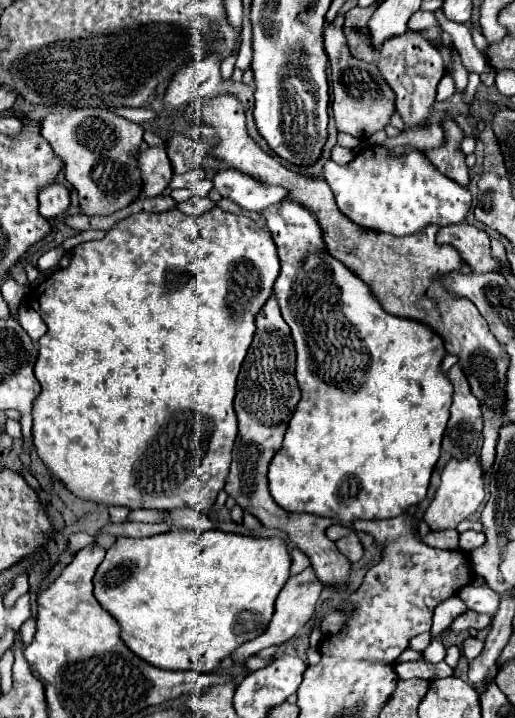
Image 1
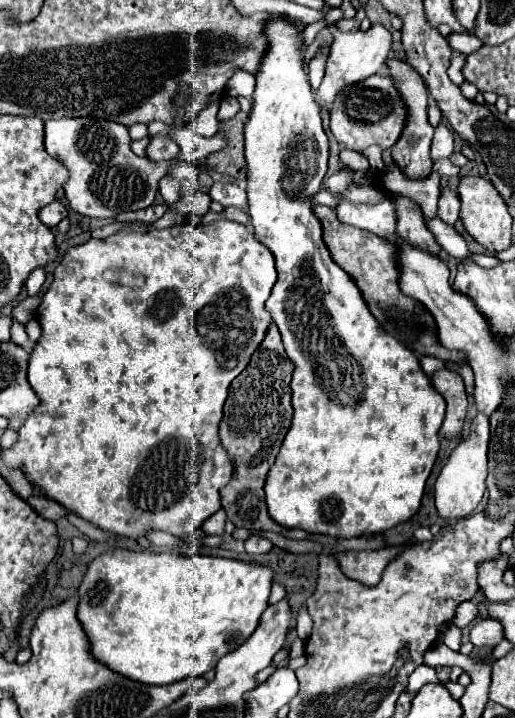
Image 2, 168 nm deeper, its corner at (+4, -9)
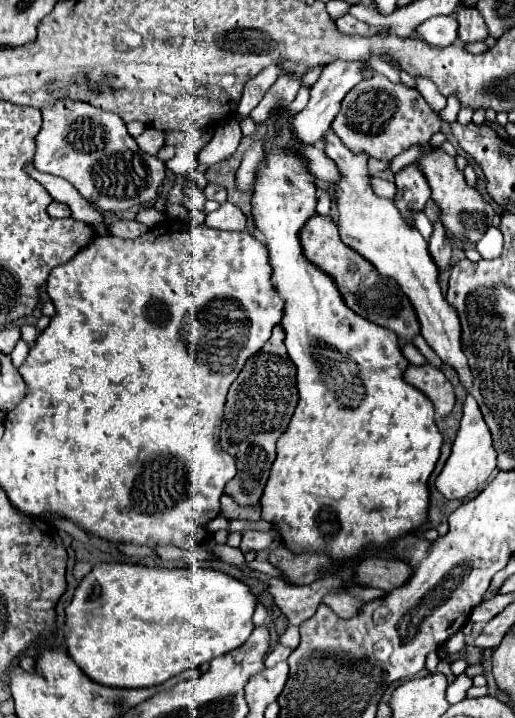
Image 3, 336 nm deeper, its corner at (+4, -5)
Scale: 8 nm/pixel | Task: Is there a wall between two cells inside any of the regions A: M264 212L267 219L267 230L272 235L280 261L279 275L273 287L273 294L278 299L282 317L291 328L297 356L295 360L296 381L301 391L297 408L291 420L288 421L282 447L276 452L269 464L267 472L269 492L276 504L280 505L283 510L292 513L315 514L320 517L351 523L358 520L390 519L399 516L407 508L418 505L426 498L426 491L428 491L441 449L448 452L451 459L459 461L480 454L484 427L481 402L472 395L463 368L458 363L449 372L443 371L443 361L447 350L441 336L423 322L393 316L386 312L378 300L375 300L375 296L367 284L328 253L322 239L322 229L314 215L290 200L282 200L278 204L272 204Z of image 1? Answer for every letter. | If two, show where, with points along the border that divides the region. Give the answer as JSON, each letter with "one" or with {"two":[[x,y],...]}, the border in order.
{"A":{"two":[[447,373],[446,375],[453,385],[453,394],[448,419],[441,439],[441,448]]}}

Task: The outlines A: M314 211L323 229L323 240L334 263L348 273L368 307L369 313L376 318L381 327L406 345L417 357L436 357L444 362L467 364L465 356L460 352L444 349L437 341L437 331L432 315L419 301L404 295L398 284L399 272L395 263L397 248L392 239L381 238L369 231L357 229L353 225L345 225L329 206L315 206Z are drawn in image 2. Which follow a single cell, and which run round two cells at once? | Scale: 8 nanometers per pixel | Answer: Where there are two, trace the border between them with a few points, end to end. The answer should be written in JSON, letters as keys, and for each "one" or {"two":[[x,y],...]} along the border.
{"A":"one"}

